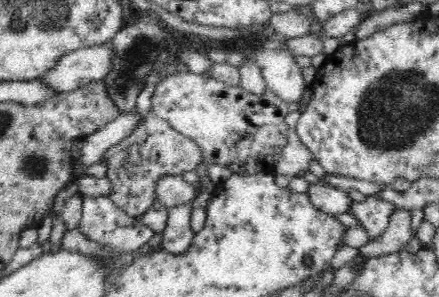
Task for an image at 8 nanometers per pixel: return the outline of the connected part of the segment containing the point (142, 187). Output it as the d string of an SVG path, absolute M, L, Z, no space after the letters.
M151 110L142 115L143 121L131 135L107 149L100 159L107 163L106 176L111 181L111 192L108 198L125 213L137 217L152 208L157 197L157 183L166 176L182 176L185 172L194 171L204 161L204 154L199 145L182 133L175 131L169 122L161 120Z

